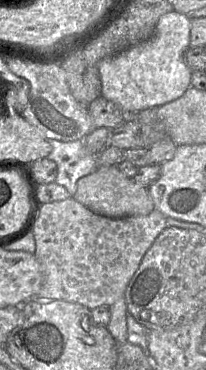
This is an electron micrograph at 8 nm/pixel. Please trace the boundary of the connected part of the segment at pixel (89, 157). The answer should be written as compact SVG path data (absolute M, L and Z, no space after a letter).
M54 139L48 141L52 150L47 158L54 161L58 168L54 182L64 186L72 197L77 190L78 180L101 166L98 165L98 154L86 146L84 139L68 142Z

